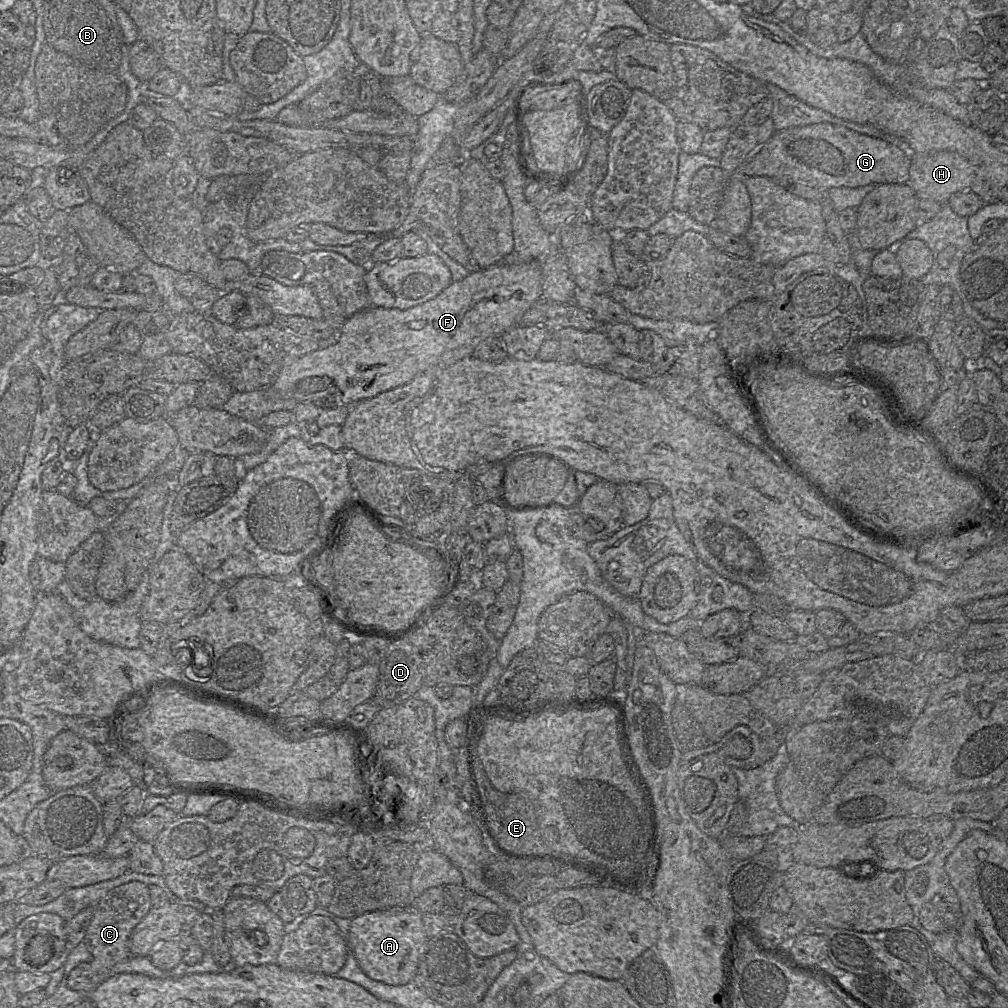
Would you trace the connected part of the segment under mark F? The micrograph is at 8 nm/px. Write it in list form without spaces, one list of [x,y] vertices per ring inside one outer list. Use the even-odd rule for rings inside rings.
[[[537,261],[498,264],[479,272],[472,272],[461,281],[452,282],[436,297],[401,310],[371,306],[347,318],[338,333],[336,345],[316,350],[295,359],[285,366],[271,385],[280,398],[293,398],[297,402],[315,402],[331,399],[336,406],[356,403],[402,386],[418,374],[433,367],[447,367],[473,356],[480,342],[500,337],[519,325],[524,313],[543,297],[541,266]]]

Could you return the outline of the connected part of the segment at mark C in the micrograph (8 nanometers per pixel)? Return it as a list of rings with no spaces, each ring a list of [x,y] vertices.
[[[132,881],[120,885],[110,890],[104,896],[95,908],[93,918],[87,928],[83,943],[88,951],[92,954],[93,960],[89,963],[81,963],[77,965],[67,978],[67,985],[71,990],[84,993],[91,993],[103,981],[110,976],[110,969],[117,963],[123,962],[131,957],[130,953],[130,937],[134,928],[147,915],[152,908],[149,888],[147,885],[139,881]]]

